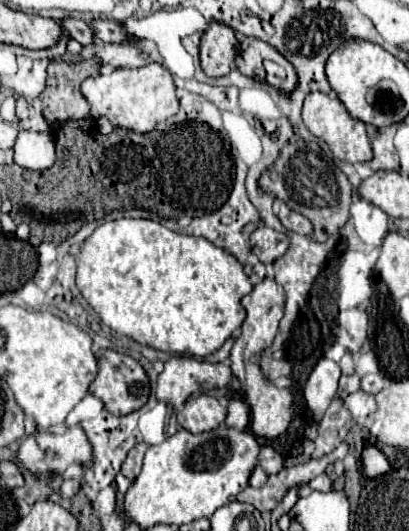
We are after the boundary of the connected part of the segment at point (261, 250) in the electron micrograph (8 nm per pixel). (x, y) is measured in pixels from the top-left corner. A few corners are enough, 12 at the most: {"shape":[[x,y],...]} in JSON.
{"shape":[[267,225],[249,237],[261,263],[273,263],[289,249],[289,235]]}

